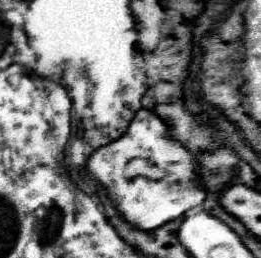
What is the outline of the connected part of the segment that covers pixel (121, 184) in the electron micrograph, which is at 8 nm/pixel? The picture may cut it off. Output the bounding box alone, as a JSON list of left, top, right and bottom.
[87,109,205,231]

